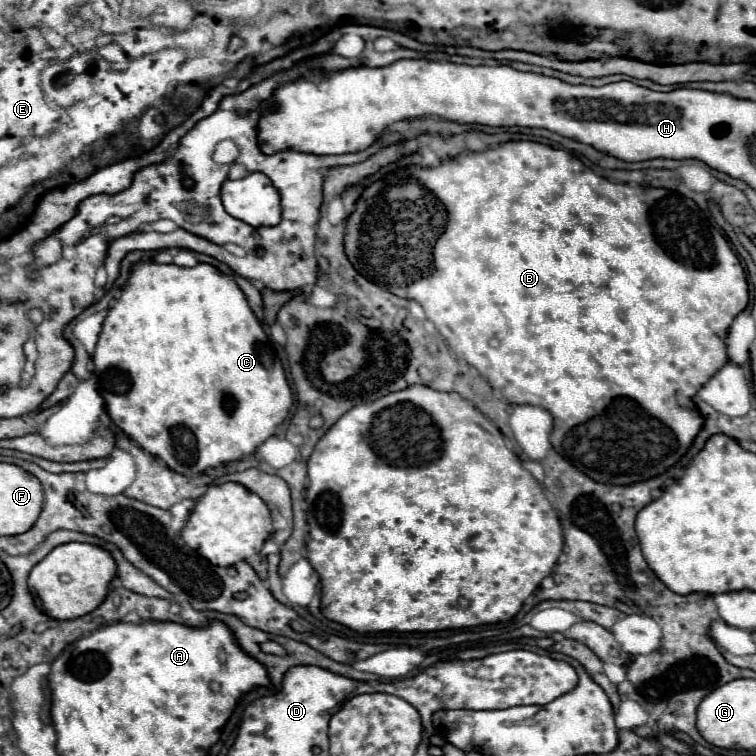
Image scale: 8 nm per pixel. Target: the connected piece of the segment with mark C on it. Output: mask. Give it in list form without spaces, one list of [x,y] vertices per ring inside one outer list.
[[[138,262],[130,272],[128,286],[124,288],[120,300],[108,310],[92,362],[94,362],[94,376],[98,380],[98,390],[106,402],[106,412],[112,418],[112,422],[120,430],[124,430],[134,442],[138,442],[140,448],[154,454],[156,458],[162,458],[170,466],[170,470],[178,470],[178,474],[186,474],[186,476],[194,476],[194,474],[204,472],[206,468],[214,468],[214,466],[250,456],[286,420],[288,410],[294,402],[292,390],[284,376],[282,362],[280,362],[280,358],[276,358],[274,348],[270,348],[268,338],[266,338],[260,322],[256,320],[254,312],[250,310],[242,290],[230,276],[218,272],[210,264],[198,264],[194,268],[180,268],[174,264]]]

